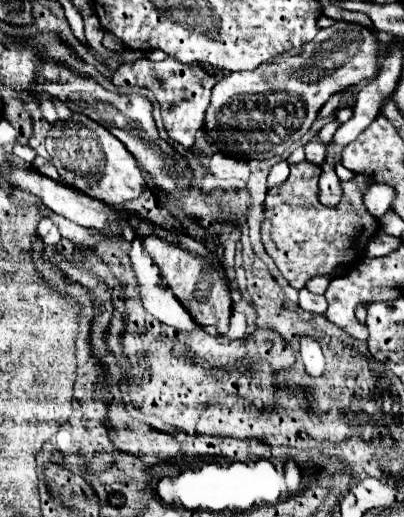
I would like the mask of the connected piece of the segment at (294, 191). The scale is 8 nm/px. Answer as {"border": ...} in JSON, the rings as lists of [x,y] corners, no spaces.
{"border":[[[308,162],[290,166],[290,176],[284,184],[268,190],[264,202],[264,220],[260,224],[262,242],[266,254],[274,260],[282,276],[296,290],[302,290],[304,284],[322,274],[334,272],[336,266],[352,266],[364,256],[368,240],[376,234],[378,222],[370,216],[362,204],[364,192],[372,182],[364,176],[354,176],[350,182],[342,182],[344,196],[336,208],[326,208],[318,202],[318,176],[320,168]]]}

